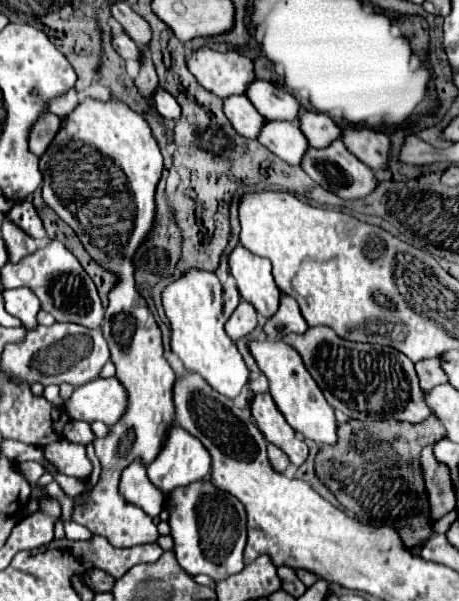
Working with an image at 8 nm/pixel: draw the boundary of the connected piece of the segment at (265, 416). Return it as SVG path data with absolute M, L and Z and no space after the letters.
M256 394L250 400L250 412L264 438L286 452L294 466L300 466L306 460L308 448L304 440L300 440L292 426L282 418L270 394Z

